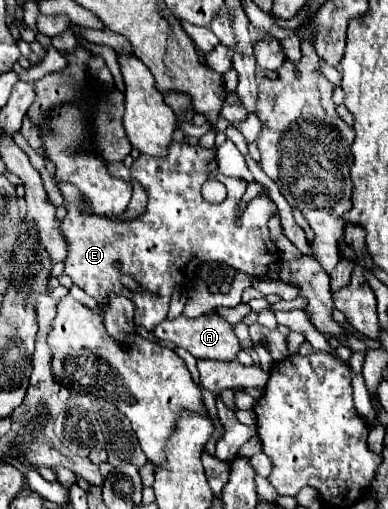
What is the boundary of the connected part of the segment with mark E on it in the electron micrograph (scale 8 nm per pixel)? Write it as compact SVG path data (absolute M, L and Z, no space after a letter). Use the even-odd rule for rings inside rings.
M173 142L169 146L167 158L153 158L141 154L133 168L125 168L123 162L109 166L109 172L123 180L139 180L147 194L147 212L131 222L95 218L95 214L85 214L81 210L81 198L77 198L77 186L59 184L65 198L67 216L59 224L59 232L67 242L65 272L71 276L73 284L81 286L97 302L107 294L115 292L127 296L135 304L135 324L153 330L159 320L167 316L169 298L175 288L185 288L189 276L209 260L225 262L235 270L263 278L269 264L279 262L277 242L271 240L269 218L277 216L277 206L269 196L257 196L249 200L243 216L243 224L237 226L235 214L241 196L245 194L247 180L223 176L217 166L215 148L191 146L187 142ZM217 178L227 186L227 200L221 204L209 204L201 196L201 186L205 180ZM121 274L131 274L145 288L143 294L133 294L121 284Z

